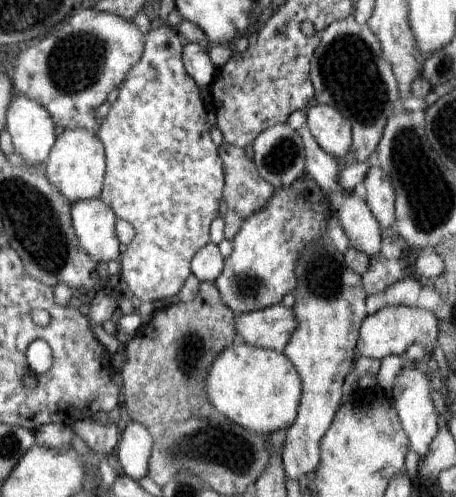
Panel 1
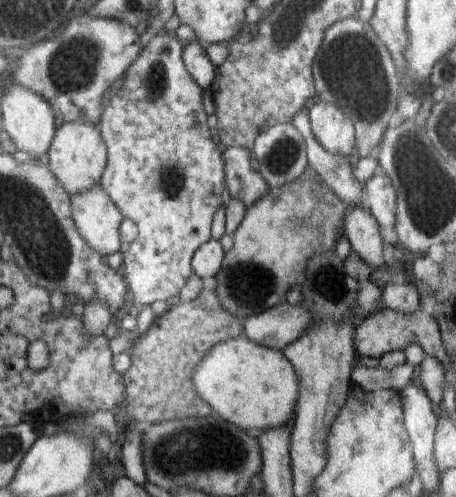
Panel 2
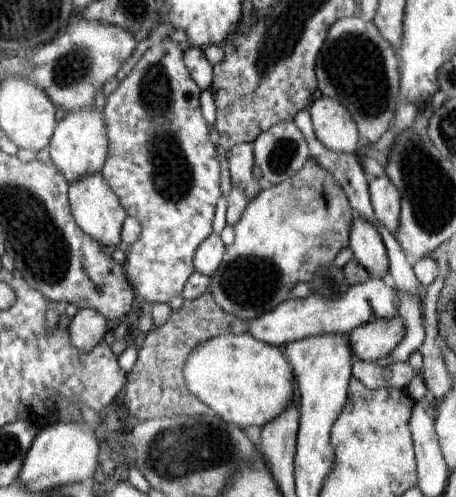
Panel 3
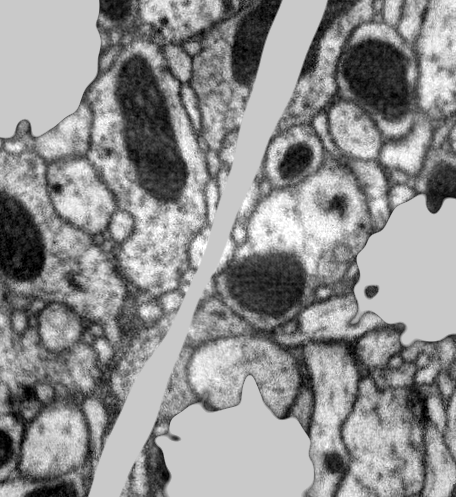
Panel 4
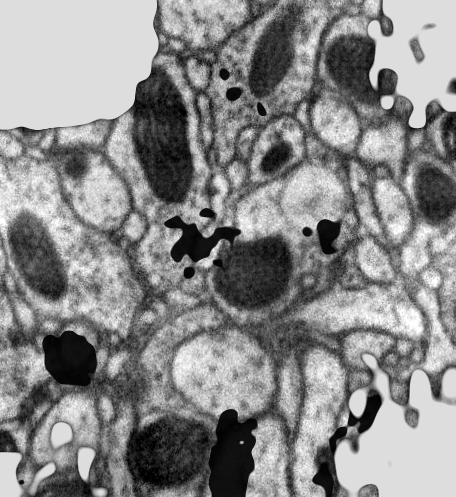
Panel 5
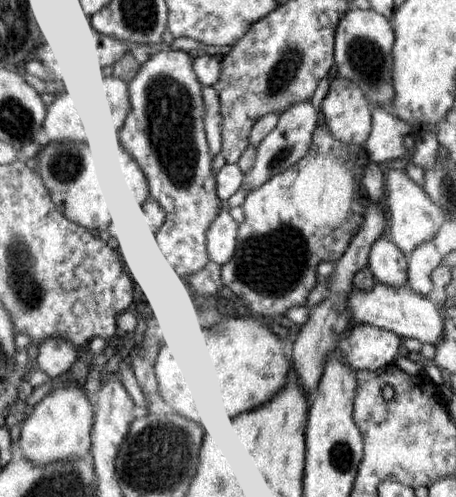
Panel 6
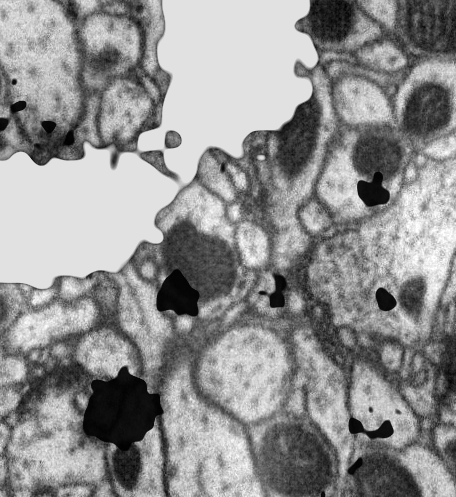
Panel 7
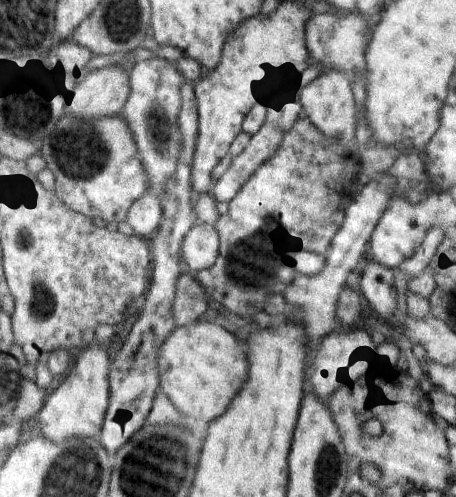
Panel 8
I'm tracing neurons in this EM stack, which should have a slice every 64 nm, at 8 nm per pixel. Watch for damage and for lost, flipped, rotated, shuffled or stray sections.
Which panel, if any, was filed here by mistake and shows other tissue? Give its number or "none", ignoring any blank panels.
none

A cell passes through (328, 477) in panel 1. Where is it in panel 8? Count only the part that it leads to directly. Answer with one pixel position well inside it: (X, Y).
(412, 452)

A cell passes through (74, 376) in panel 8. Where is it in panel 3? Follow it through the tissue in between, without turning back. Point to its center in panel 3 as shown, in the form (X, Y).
(64, 454)

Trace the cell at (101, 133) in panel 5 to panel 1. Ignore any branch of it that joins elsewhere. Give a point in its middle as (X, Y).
(76, 167)

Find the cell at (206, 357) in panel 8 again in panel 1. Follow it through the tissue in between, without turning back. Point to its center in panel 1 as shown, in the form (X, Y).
(260, 389)

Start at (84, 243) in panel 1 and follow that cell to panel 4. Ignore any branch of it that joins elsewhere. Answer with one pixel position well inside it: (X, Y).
(78, 192)

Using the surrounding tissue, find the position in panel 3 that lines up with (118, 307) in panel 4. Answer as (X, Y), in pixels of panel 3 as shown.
(132, 312)

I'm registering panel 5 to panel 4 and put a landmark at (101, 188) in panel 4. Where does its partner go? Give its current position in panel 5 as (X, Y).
(115, 193)

